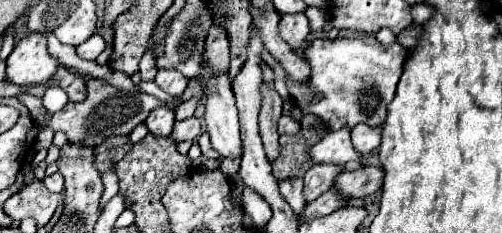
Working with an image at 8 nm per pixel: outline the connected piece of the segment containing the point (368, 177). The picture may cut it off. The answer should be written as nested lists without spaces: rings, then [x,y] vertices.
[[[364,166],[354,172],[342,170],[334,178],[332,188],[336,188],[338,194],[342,194],[344,198],[366,198],[368,194],[376,192],[382,186],[382,180],[384,180],[382,168]]]

